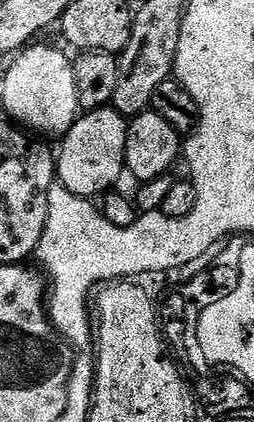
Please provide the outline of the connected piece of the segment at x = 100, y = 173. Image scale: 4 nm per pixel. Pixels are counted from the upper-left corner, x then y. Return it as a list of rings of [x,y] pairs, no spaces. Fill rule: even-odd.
[[[114,108],[87,110],[62,137],[63,149],[57,152],[57,180],[74,196],[99,198],[112,191],[125,176],[125,142],[128,121]],[[96,196],[96,197],[95,197]]]

